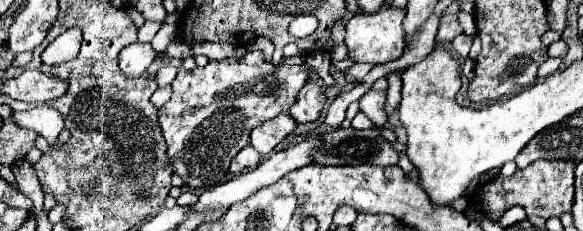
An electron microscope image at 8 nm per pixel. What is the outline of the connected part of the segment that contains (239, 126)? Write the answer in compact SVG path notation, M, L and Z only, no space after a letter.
M261 50L247 52L243 58L209 62L195 70L179 70L171 84L171 100L159 108L159 126L167 142L167 156L173 172L193 190L221 184L229 172L231 160L249 144L251 130L287 112L309 76L311 70L307 64L275 66L265 60Z

